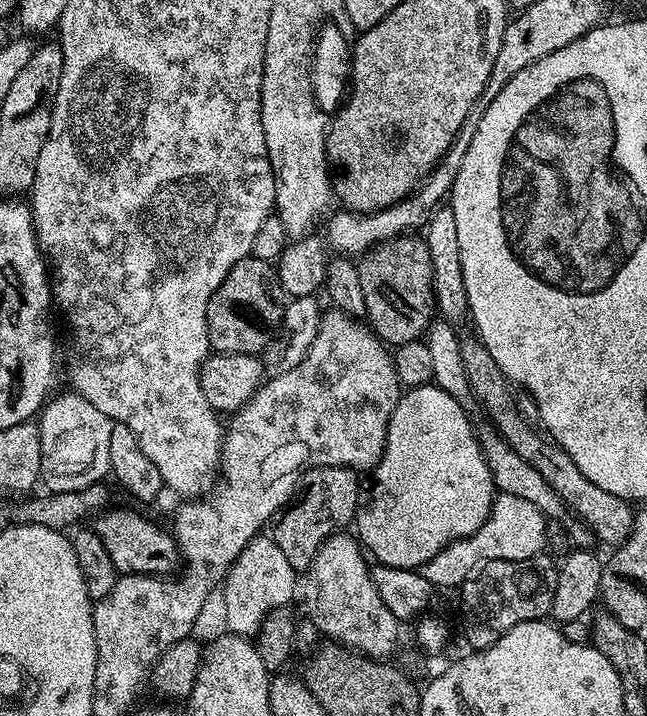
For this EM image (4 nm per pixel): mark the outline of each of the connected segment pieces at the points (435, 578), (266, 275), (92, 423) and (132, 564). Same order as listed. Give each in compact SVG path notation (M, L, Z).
M500 492L497 497L490 504L488 516L476 533L448 544L424 564L424 575L437 589L459 589L469 570L484 560L531 560L539 557L550 527L544 513L534 506L534 502L526 502L526 498L518 498L509 492Z
M247 256L242 258L226 274L222 286L214 290L214 294L208 303L206 310L206 326L208 327L208 342L213 353L217 352L237 352L238 354L250 354L251 356L263 353L264 347L274 339L274 333L278 325L284 318L282 300L276 295L281 295L282 289L278 279L278 272L267 260L259 260L257 256Z
M75 392L55 398L45 403L38 418L42 446L40 482L47 493L82 491L101 483L111 473L110 439L114 422Z
M112 506L95 517L94 527L98 538L102 538L102 546L106 546L110 562L114 562L117 573L168 578L181 567L180 547L176 545L171 531L165 527L159 528L140 512Z

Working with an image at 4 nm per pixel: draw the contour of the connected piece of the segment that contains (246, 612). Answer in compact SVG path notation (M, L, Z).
M258 534L250 543L242 550L242 554L238 554L238 558L231 566L228 567L228 573L224 575L222 581L222 593L224 592L224 620L228 623L227 631L237 636L245 638L255 637L259 632L264 620L271 612L291 605L292 595L297 595L298 582L296 586L298 573L294 566L290 566L290 562L284 555L282 549L278 546L278 542L274 542L271 535Z

